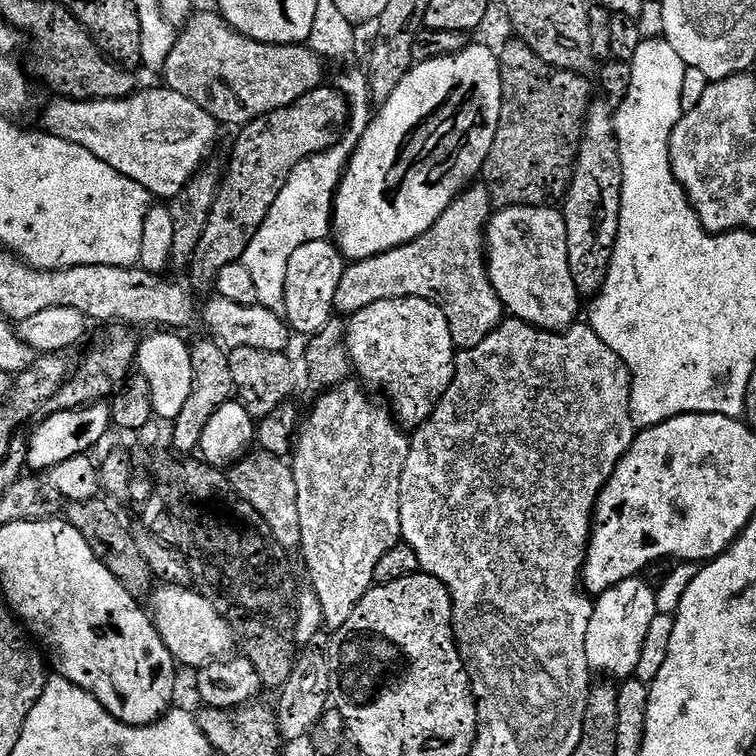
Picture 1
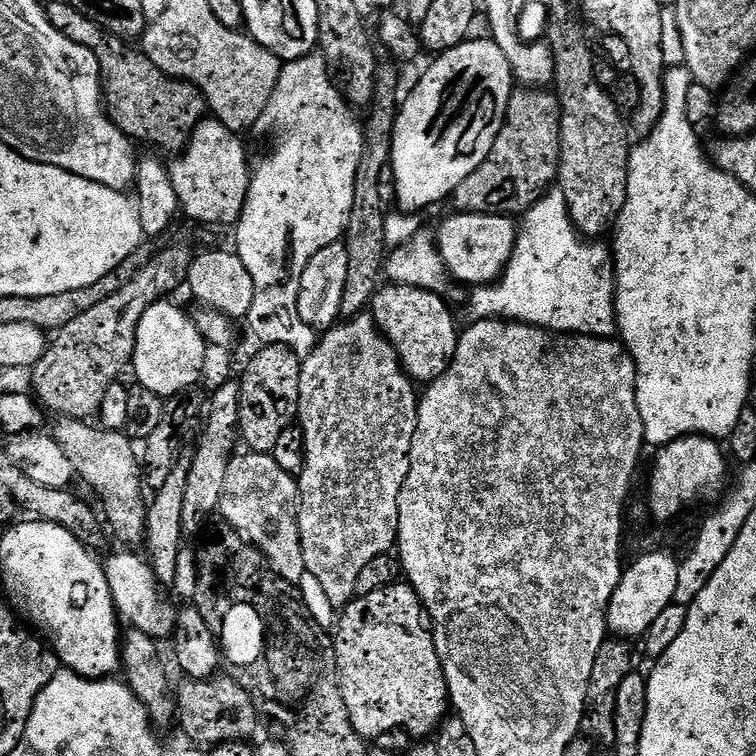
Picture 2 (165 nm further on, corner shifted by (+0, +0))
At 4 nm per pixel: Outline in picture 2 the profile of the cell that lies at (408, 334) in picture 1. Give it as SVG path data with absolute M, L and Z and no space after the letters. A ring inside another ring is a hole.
M389 283L377 291L370 305L371 316L384 337L394 346L405 373L424 386L446 374L456 353L458 327L444 299L438 292Z

